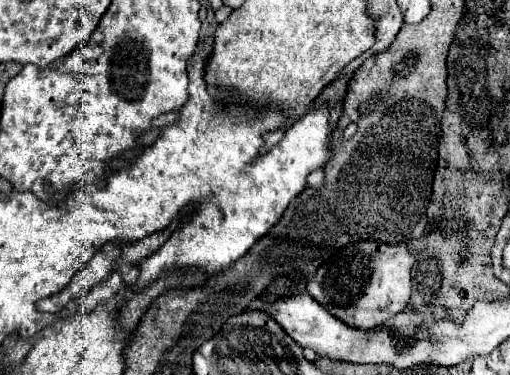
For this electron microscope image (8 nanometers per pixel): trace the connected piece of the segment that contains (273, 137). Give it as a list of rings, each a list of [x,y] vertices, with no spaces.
[[[276,129],[276,131],[268,131],[268,133],[264,133],[262,135],[264,137],[264,147],[260,149],[260,153],[268,153],[282,137],[284,137],[284,133],[280,133],[280,129]]]

